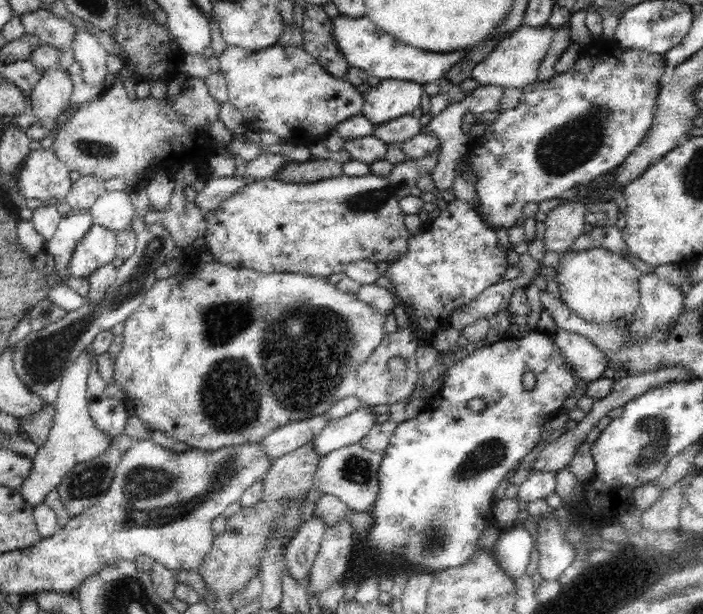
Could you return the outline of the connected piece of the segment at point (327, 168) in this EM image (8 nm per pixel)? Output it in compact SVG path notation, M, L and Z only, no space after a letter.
M312 159L303 163L290 162L277 171L278 178L284 182L300 184L328 180L342 176L342 163L333 160Z

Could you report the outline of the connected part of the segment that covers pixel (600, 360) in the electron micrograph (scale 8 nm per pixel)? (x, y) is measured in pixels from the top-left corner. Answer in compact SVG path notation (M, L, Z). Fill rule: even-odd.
M558 328L548 336L559 348L566 364L573 370L580 382L589 383L598 380L610 364L606 353L580 334Z

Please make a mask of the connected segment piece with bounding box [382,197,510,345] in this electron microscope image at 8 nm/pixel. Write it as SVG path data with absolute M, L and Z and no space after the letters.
M456 197L448 202L445 209L433 221L423 224L419 235L408 236L408 252L400 259L388 261L388 269L382 275L393 285L397 298L405 308L410 306L414 311L412 322L419 328L424 345L430 345L430 340L439 331L446 329L448 318L460 306L470 304L478 294L482 294L492 284L502 282L508 266L507 254L498 243L496 232L488 228L478 216L477 209L472 203Z

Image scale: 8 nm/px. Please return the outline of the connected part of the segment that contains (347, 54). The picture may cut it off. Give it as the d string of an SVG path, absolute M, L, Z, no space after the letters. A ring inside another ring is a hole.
M342 14L331 18L332 38L336 43L342 57L346 58L349 67L365 70L368 75L376 76L380 80L396 79L428 84L436 82L442 76L458 64L462 58L466 58L471 51L458 50L458 52L428 52L418 50L409 44L404 44L389 34L380 32L379 28L368 17L348 17Z

